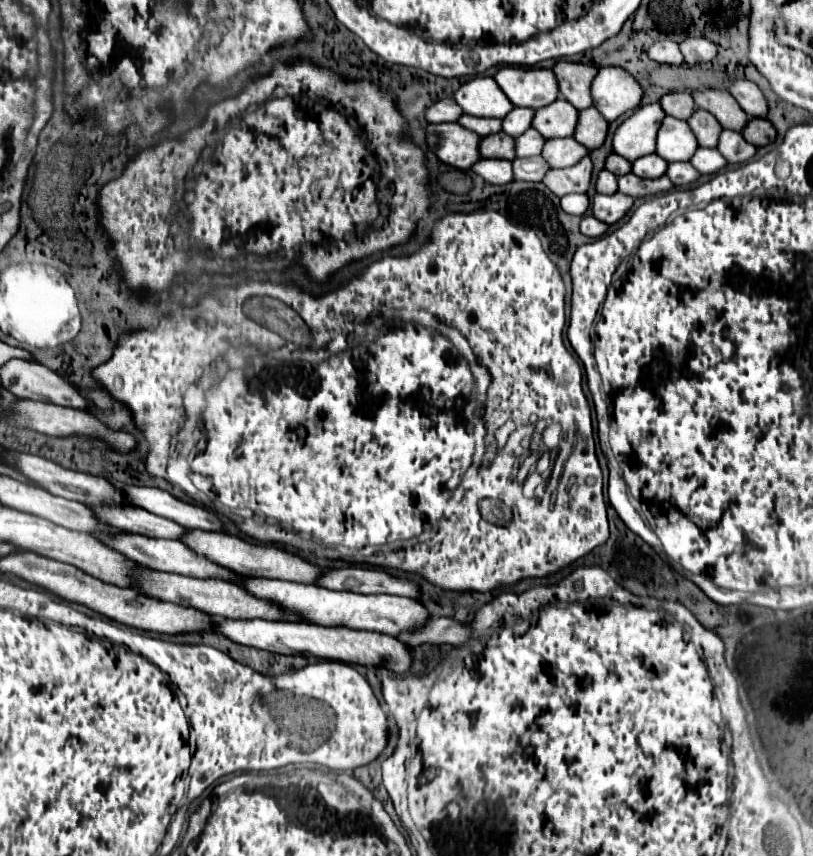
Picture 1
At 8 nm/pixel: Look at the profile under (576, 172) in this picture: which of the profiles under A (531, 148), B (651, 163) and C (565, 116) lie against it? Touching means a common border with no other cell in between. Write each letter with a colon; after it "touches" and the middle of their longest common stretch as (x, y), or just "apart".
A: apart
B: apart
C: apart

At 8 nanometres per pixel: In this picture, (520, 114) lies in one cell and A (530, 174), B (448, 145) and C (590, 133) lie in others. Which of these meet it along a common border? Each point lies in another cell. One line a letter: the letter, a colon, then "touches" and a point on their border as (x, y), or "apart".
A: apart
B: apart
C: apart

